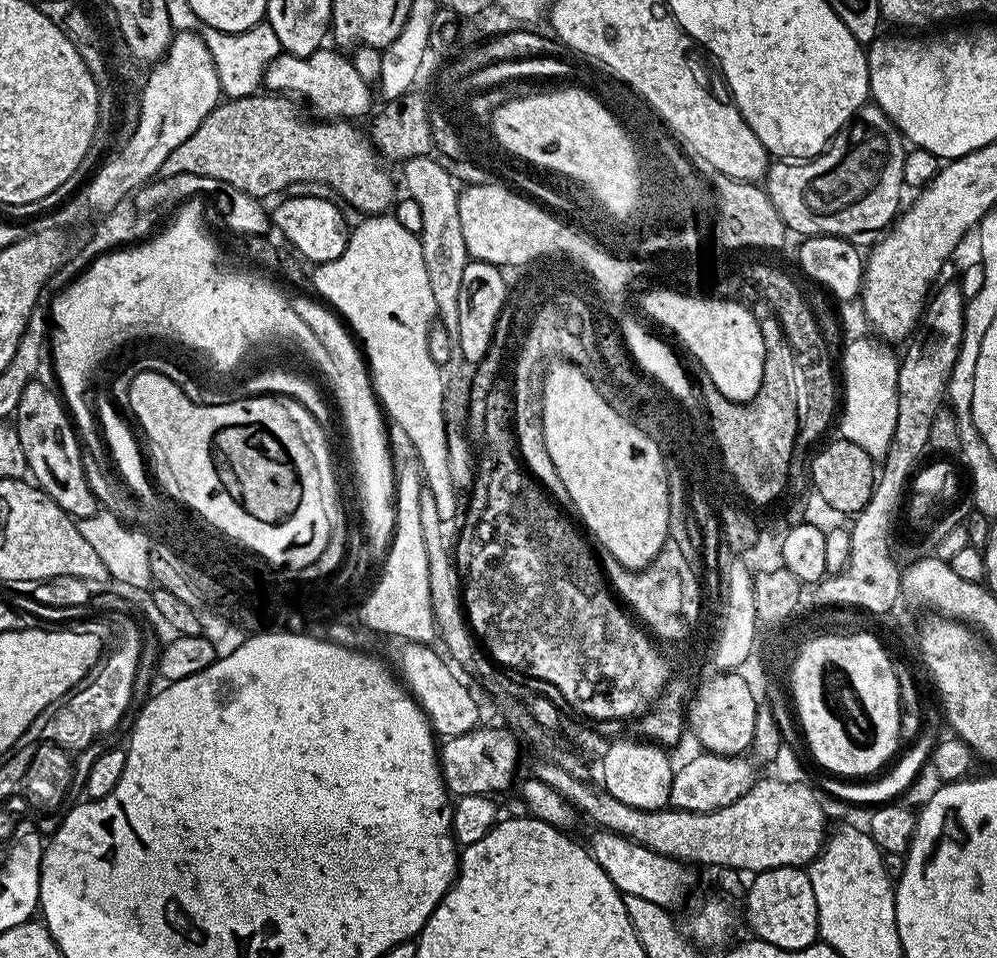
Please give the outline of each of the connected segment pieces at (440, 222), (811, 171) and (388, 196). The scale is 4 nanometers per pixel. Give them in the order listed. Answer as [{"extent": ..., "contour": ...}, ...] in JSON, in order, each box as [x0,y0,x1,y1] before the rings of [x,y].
[{"extent":[402,155,470,342],"contour":[[[431,155],[403,161],[402,168],[404,168],[404,184],[408,187],[407,195],[414,202],[418,202],[422,210],[422,230],[418,235],[423,261],[426,262],[426,275],[430,280],[431,293],[434,294],[437,317],[439,323],[446,326],[446,332],[450,334],[452,341],[456,342],[458,341],[458,294],[462,290],[462,274],[466,274],[466,266],[470,262],[466,250],[466,238],[462,238],[462,218],[458,218],[458,202],[460,201],[458,184],[452,179],[448,169],[440,165],[439,159]]]},{"extent":[766,102,906,246],"contour":[[[868,102],[820,155],[799,162],[769,163],[766,191],[789,233],[797,232],[800,238],[837,236],[857,246],[871,246],[876,243],[877,234],[883,233],[901,211],[900,191],[906,188],[903,180],[905,155],[906,141],[891,118],[875,102]]]},{"extent":[159,92,397,216],"contour":[[[259,92],[252,96],[241,96],[221,101],[204,118],[197,130],[172,150],[162,164],[159,177],[173,177],[177,174],[195,174],[226,182],[252,197],[264,200],[276,192],[298,182],[320,182],[330,186],[343,203],[357,208],[360,214],[379,216],[387,213],[397,199],[396,184],[387,172],[385,161],[369,133],[355,128],[355,123],[336,118],[333,120],[308,120],[300,112],[299,103],[285,93]]]}]

